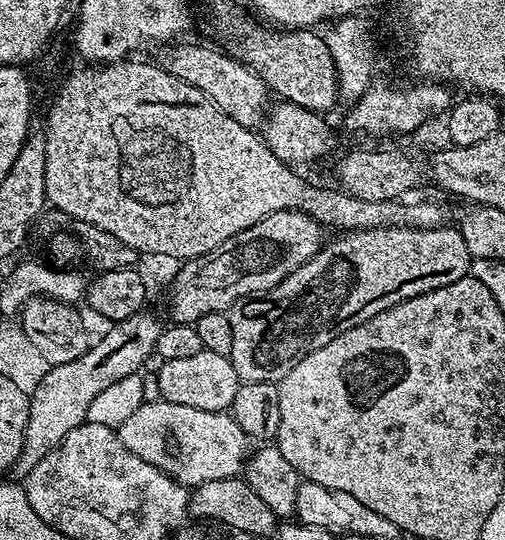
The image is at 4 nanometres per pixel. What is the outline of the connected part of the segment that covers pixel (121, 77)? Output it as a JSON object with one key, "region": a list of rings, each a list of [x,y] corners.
{"region":[[[128,57],[126,59],[119,59],[115,63],[100,63],[98,65],[83,65],[87,67],[79,67],[63,84],[59,87],[59,92],[55,95],[55,100],[51,103],[51,112],[47,115],[47,127],[45,126],[45,134],[47,136],[47,156],[45,157],[45,193],[47,194],[48,204],[56,212],[62,213],[68,219],[80,219],[80,224],[96,227],[99,230],[104,230],[106,233],[113,233],[118,240],[125,241],[126,245],[131,245],[135,251],[142,253],[144,256],[147,255],[164,255],[167,259],[179,259],[178,261],[186,261],[188,259],[196,259],[201,257],[205,253],[209,253],[213,249],[217,249],[217,245],[221,245],[225,241],[229,241],[229,237],[233,237],[237,233],[241,233],[245,229],[249,229],[249,225],[257,225],[257,221],[261,221],[265,217],[269,217],[275,211],[286,211],[288,209],[294,209],[297,211],[306,211],[308,215],[312,217],[317,217],[320,224],[328,225],[327,223],[336,223],[339,229],[362,229],[364,227],[381,227],[384,225],[403,225],[409,220],[410,226],[412,227],[441,227],[444,226],[445,219],[443,219],[443,211],[435,203],[415,203],[411,208],[406,211],[402,206],[404,205],[399,201],[392,201],[389,203],[370,203],[369,201],[361,201],[360,199],[353,198],[352,195],[347,194],[346,191],[342,189],[334,189],[335,191],[330,191],[329,188],[314,187],[311,183],[306,183],[303,179],[298,179],[294,175],[292,168],[286,163],[282,163],[280,159],[275,156],[274,153],[267,147],[266,142],[252,128],[242,127],[237,125],[237,121],[233,121],[233,117],[229,117],[223,112],[220,107],[213,101],[209,101],[209,97],[205,97],[205,93],[201,93],[201,89],[197,89],[193,85],[189,85],[185,81],[181,81],[177,77],[173,77],[173,73],[169,73],[161,65],[156,65],[155,67],[151,63],[142,63],[141,60],[135,59],[139,57]]]}

